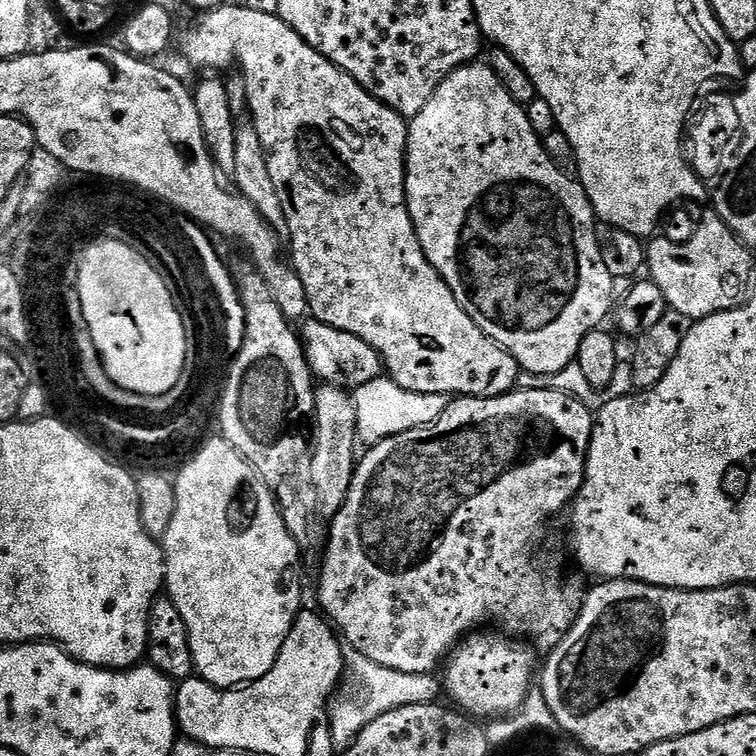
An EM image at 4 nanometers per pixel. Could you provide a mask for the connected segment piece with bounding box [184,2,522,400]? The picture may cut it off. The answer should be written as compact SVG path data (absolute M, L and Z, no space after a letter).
M232 2L225 3L223 8L214 8L203 13L200 25L184 40L184 56L200 68L220 68L223 64L232 64L237 60L238 70L246 78L247 111L250 120L262 138L262 146L268 149L268 165L270 178L274 178L274 186L278 186L278 198L282 202L282 210L286 210L287 239L292 239L292 256L290 263L295 268L298 278L302 278L302 286L306 290L308 310L311 319L321 320L326 326L334 326L334 330L342 330L346 334L354 334L354 338L362 338L380 356L384 364L384 372L402 390L414 390L418 394L442 394L449 398L473 396L489 400L495 396L504 396L517 387L522 373L520 364L500 344L493 342L479 326L458 306L458 298L446 286L446 282L434 270L434 266L426 258L422 246L418 242L418 234L414 222L410 218L408 199L406 198L406 165L408 162L408 125L405 117L398 115L390 106L386 106L378 98L374 98L356 81L351 74L334 66L314 46L310 46L293 28L286 26L275 11L263 12L260 8L239 8Z

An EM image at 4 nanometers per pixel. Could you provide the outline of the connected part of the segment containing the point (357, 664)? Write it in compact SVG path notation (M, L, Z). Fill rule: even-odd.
M345 651L344 663L346 683L335 693L328 710L332 742L340 750L351 747L360 731L382 714L411 704L433 703L439 697L436 695L442 692L441 681L435 675L402 674L398 670L378 666L378 662L370 662L370 658L366 658L361 652Z

